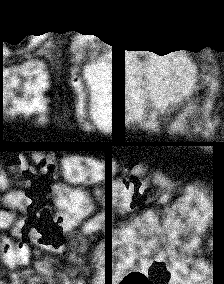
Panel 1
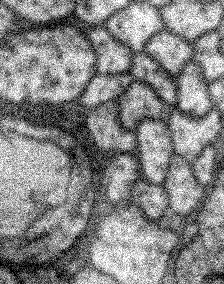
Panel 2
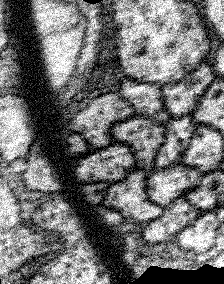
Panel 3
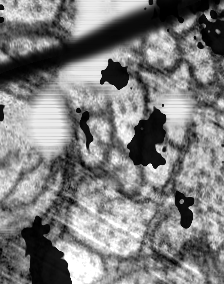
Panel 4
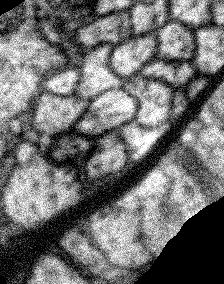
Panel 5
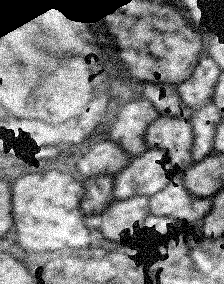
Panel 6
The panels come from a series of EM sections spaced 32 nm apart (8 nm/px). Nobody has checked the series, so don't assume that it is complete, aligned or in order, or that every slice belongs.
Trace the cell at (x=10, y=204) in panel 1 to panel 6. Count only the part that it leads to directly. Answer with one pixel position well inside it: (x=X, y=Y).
(x=203, y=180)

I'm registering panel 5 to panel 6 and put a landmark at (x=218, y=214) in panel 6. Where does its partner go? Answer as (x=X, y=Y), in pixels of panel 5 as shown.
(x=101, y=35)

